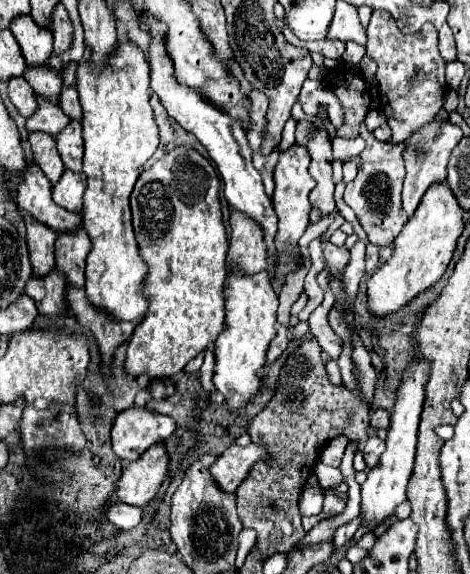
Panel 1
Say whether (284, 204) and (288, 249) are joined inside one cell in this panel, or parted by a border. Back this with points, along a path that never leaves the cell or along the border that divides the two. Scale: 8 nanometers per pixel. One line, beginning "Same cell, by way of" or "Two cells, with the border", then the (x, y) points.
Same cell, by way of (293, 238)

